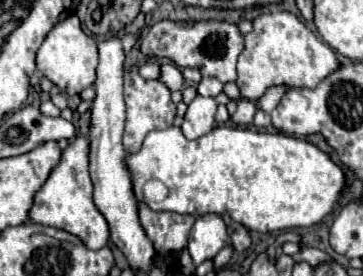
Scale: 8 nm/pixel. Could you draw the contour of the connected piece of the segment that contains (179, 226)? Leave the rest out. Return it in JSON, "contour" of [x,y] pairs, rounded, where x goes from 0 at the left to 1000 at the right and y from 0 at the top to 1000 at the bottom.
{"contour":[[[383,732],[383,790],[438,920],[504,906],[521,862],[521,826],[537,804],[537,783],[526,775],[493,783],[471,768],[421,768],[399,732]]]}

